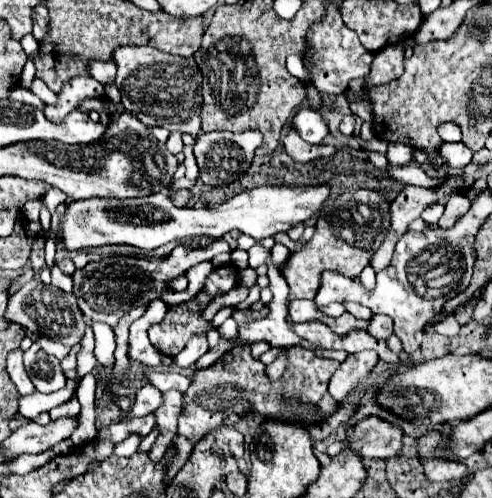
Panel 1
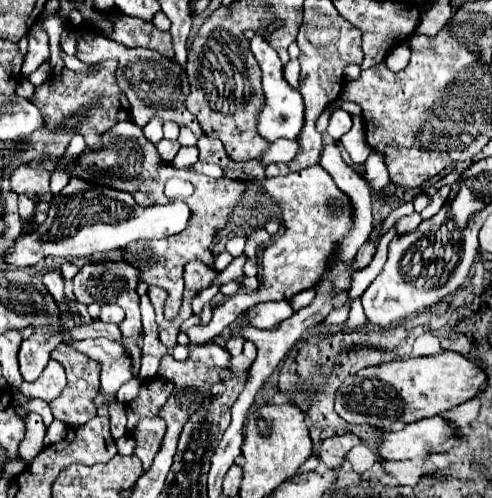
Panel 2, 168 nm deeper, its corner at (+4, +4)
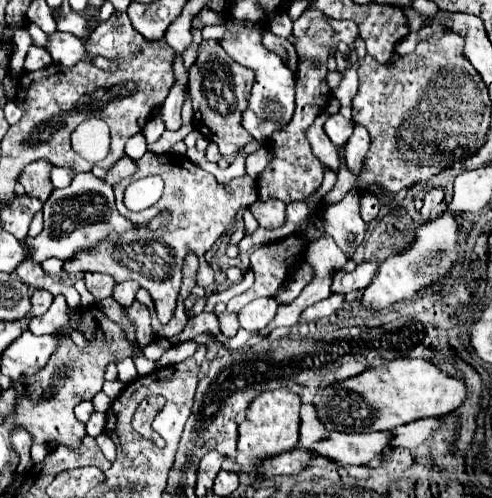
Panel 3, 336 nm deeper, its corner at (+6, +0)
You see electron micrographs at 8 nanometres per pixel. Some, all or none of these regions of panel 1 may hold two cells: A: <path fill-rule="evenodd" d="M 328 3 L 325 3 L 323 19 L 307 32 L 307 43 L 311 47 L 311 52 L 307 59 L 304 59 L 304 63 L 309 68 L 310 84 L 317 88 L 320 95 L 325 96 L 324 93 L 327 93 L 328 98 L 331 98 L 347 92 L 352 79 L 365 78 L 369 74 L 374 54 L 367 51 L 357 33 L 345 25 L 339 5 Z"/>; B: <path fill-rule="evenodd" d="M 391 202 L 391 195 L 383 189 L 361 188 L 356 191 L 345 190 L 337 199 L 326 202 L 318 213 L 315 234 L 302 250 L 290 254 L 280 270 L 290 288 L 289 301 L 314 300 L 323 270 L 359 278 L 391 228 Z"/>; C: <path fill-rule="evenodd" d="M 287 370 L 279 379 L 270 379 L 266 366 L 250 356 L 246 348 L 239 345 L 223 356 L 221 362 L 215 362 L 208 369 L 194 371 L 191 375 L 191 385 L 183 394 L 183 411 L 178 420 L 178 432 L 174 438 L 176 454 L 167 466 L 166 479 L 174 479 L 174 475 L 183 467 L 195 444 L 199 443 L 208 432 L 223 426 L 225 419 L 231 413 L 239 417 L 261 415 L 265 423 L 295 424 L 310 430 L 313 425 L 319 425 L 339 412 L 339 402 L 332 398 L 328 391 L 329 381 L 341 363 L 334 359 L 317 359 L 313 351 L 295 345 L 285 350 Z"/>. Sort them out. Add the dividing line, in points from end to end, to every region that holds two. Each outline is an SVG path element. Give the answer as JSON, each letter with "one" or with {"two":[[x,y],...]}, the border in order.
{"A":"one","B":"one","C":"one"}

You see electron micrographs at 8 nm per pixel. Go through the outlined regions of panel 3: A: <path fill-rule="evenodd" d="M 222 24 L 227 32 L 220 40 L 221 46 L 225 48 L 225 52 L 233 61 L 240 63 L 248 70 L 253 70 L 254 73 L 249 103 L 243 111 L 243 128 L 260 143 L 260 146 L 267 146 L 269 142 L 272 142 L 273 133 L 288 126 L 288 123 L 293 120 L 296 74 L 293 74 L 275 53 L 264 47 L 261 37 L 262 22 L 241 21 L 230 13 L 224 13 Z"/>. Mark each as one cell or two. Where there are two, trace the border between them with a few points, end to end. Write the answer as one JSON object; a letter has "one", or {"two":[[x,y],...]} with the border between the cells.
{"A":"one"}

